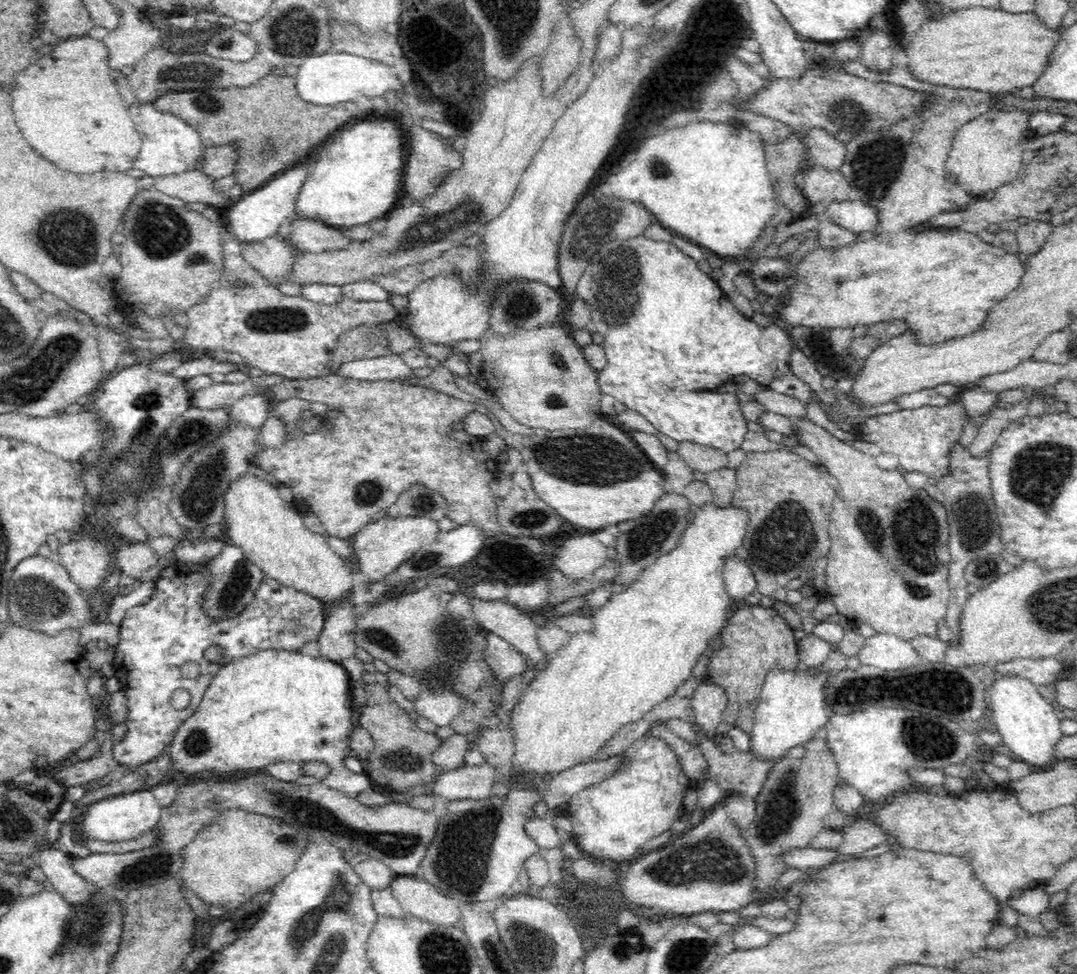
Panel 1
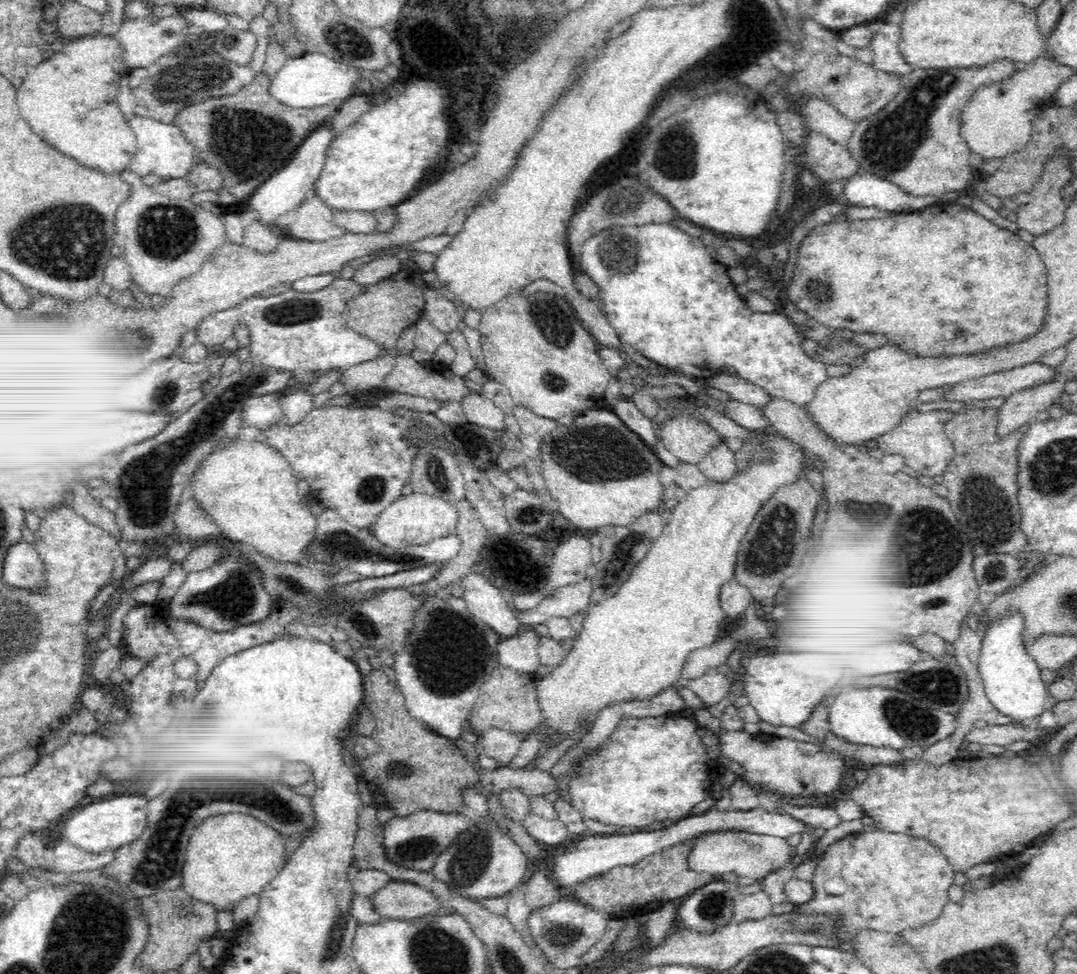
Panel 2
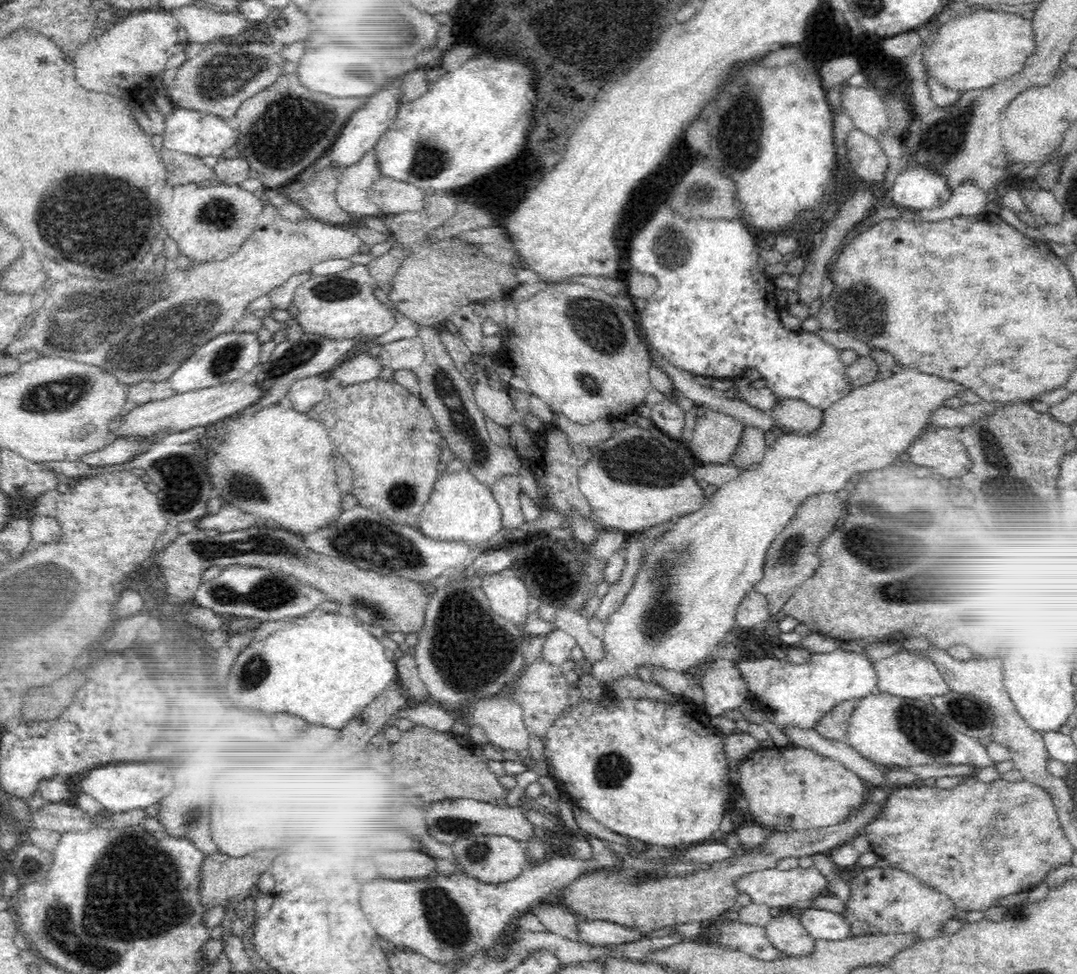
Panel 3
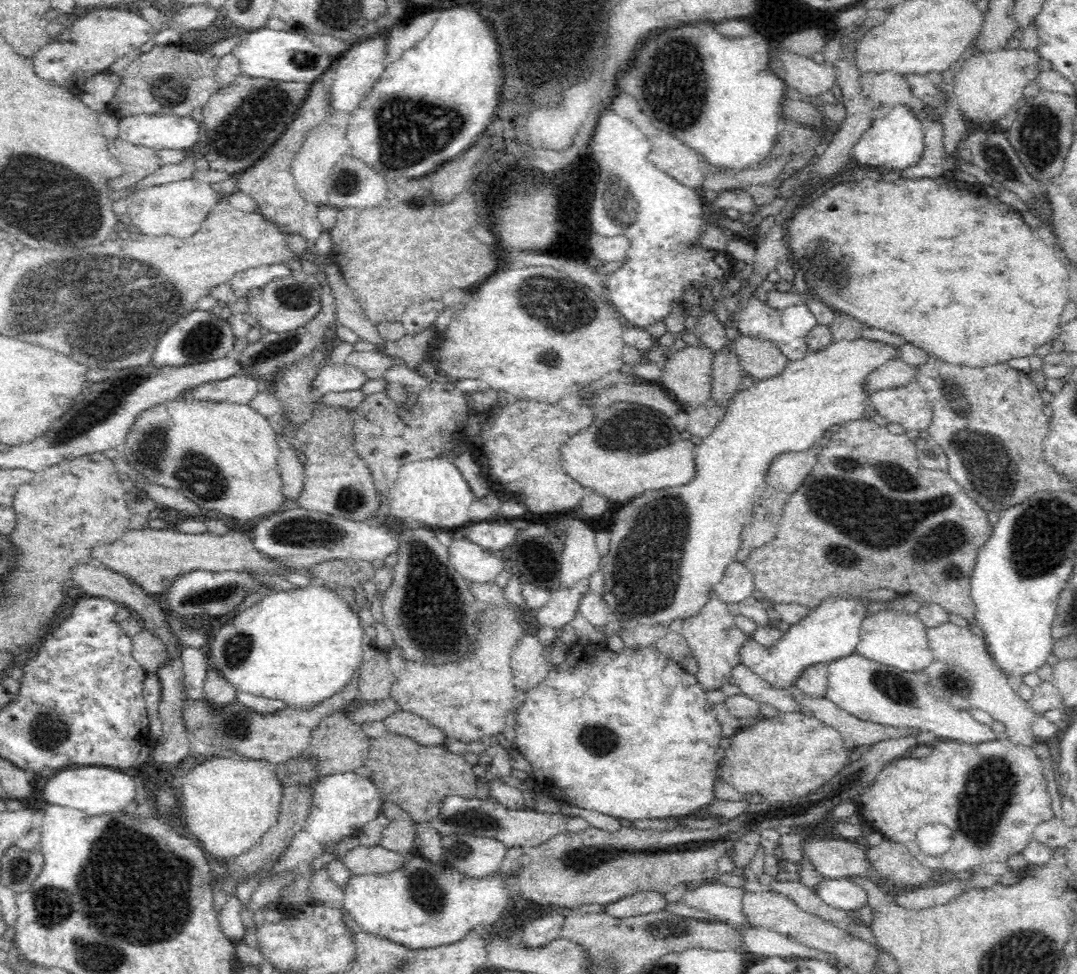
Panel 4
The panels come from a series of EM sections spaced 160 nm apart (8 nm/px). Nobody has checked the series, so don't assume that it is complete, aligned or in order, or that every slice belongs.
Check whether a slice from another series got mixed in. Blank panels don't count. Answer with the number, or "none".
none

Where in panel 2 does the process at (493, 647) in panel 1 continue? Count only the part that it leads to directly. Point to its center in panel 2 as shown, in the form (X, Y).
(520, 652)

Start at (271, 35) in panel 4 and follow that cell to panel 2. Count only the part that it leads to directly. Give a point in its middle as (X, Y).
(308, 81)

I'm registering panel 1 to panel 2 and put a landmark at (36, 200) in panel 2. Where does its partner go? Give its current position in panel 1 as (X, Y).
(30, 183)

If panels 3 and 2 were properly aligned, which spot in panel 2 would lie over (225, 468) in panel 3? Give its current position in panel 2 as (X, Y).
(183, 475)

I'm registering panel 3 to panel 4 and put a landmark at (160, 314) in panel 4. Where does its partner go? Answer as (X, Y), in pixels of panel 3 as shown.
(196, 319)

